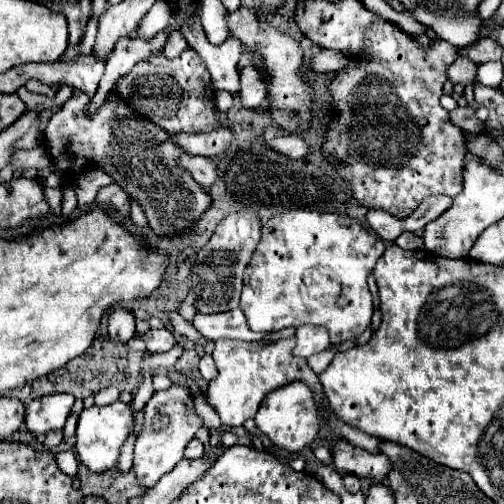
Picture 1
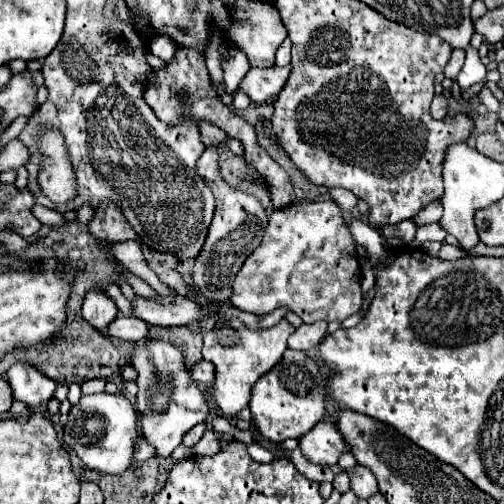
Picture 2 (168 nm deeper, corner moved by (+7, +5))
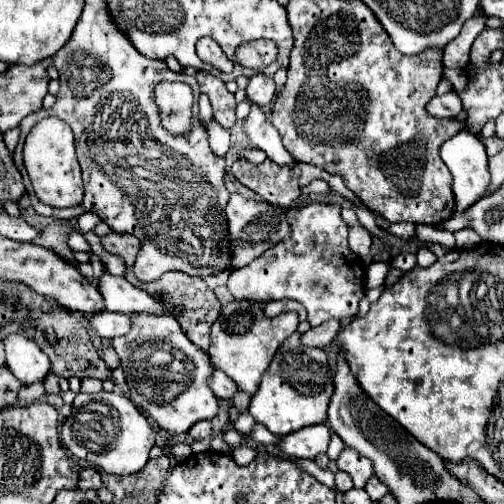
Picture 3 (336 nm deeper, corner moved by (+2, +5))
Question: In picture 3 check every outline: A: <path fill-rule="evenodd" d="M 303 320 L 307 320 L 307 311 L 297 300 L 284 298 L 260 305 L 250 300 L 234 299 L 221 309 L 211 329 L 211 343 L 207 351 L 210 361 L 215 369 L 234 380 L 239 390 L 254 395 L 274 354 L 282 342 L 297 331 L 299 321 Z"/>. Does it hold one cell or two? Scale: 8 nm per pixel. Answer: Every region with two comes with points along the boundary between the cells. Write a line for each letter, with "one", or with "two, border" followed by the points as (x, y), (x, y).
A: two, border (263, 305), (263, 311), (269, 316), (293, 310), (299, 320)

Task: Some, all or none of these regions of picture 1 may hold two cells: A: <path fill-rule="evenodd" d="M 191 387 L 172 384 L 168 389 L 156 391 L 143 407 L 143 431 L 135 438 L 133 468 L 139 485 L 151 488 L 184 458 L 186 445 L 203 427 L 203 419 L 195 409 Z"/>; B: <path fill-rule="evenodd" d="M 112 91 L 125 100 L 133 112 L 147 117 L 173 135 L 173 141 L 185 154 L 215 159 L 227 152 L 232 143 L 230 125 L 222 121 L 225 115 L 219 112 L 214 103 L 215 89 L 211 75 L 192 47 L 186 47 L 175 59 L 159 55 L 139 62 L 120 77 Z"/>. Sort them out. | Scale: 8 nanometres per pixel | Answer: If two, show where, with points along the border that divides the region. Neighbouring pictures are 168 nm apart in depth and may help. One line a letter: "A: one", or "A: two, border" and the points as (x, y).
A: one
B: two, border (225, 124), (207, 132), (179, 132), (173, 136)

